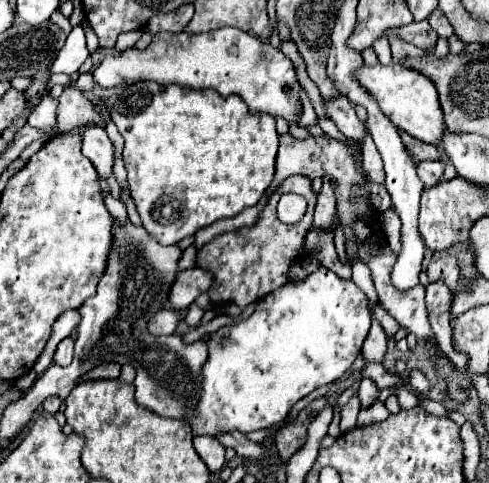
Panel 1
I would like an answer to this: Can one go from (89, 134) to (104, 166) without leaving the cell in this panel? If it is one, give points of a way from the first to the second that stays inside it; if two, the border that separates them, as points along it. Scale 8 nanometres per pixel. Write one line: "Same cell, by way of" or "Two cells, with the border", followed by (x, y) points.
Same cell, by way of (100, 150)

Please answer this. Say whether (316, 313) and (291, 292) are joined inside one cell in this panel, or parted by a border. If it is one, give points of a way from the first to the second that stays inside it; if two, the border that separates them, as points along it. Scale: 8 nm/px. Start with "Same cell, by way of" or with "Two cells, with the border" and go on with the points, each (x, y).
Same cell, by way of (301, 305)

